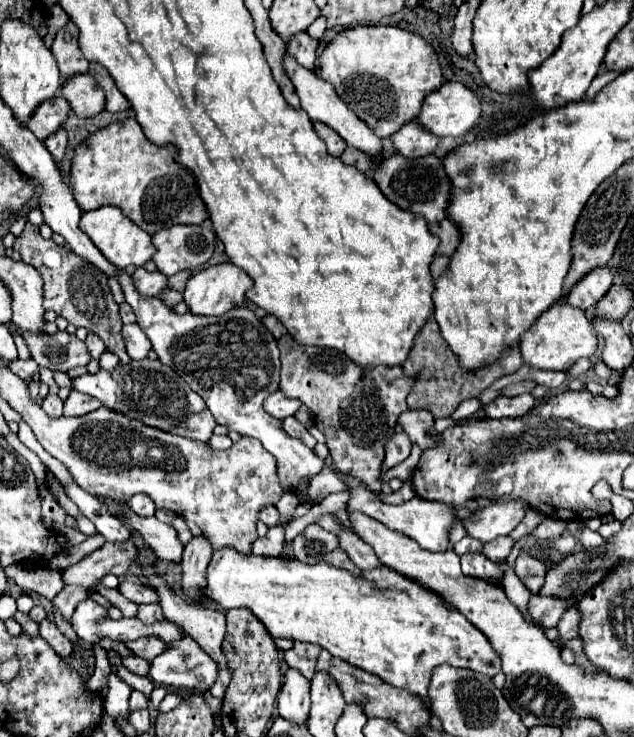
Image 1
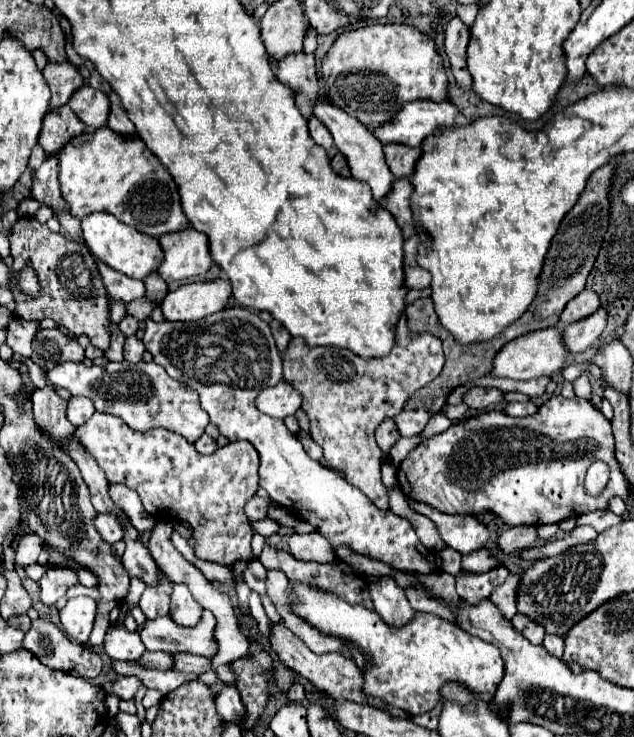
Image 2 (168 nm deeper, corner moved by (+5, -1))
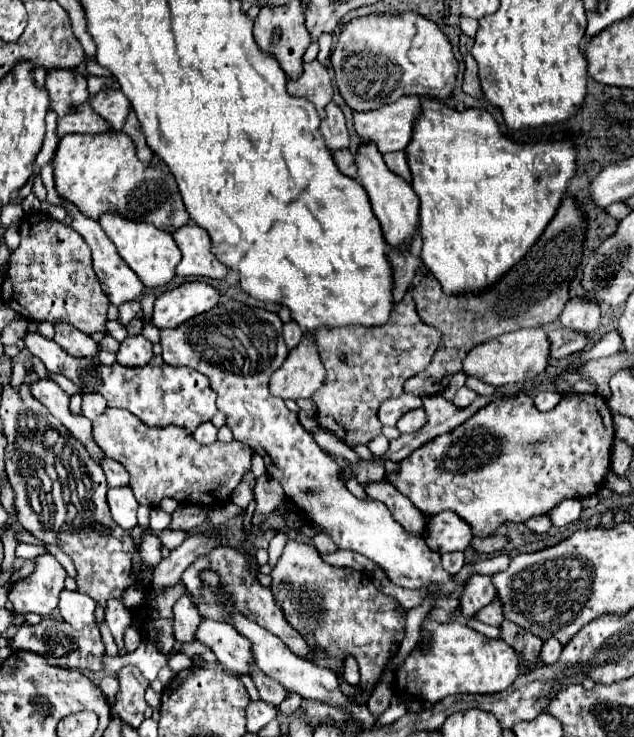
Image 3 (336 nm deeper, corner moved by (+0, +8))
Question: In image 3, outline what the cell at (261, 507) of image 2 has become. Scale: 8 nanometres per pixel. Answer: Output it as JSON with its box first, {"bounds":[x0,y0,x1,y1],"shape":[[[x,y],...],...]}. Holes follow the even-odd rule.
{"bounds":[231,472,255,508],"shape":[[[249,472],[249,474],[245,474],[245,478],[241,480],[241,486],[237,486],[237,492],[233,492],[233,498],[231,498],[231,500],[233,500],[237,506],[247,508],[247,506],[255,500],[253,488],[255,488],[255,478],[253,478],[253,474]]]}

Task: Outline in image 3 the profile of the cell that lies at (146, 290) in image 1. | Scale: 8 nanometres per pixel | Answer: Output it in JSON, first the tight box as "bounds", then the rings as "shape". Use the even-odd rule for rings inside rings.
{"bounds":[61,198,145,306],"shape":[[[61,198],[61,202],[63,202],[63,208],[67,210],[67,214],[69,214],[69,218],[71,218],[71,228],[73,228],[75,232],[79,232],[79,234],[85,238],[85,242],[89,244],[89,248],[91,248],[91,252],[93,252],[93,268],[95,268],[95,274],[97,274],[97,278],[99,278],[99,282],[101,282],[105,294],[109,296],[111,304],[121,306],[121,304],[125,304],[125,302],[131,302],[131,300],[141,298],[141,296],[143,296],[143,290],[145,290],[143,282],[137,280],[137,274],[135,274],[133,270],[129,270],[129,266],[125,266],[125,262],[121,262],[121,256],[117,254],[117,250],[113,250],[113,244],[109,242],[109,238],[105,238],[105,232],[101,230],[99,222],[93,220],[93,218],[85,218],[85,216],[77,210],[77,206],[73,206],[69,200]]]}

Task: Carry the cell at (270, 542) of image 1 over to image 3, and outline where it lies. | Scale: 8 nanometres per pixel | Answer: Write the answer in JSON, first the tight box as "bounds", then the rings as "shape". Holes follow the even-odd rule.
{"bounds":[271,540,405,690],"shape":[[[295,540],[285,544],[277,566],[271,570],[271,578],[273,594],[277,602],[281,602],[281,608],[293,628],[299,630],[311,646],[329,654],[329,662],[321,662],[319,656],[309,656],[309,660],[335,670],[337,662],[343,660],[345,654],[353,654],[359,662],[361,688],[373,690],[393,644],[401,642],[405,634],[405,618],[399,614],[401,606],[397,600],[379,592],[365,572],[331,566],[321,558],[313,544]]]}

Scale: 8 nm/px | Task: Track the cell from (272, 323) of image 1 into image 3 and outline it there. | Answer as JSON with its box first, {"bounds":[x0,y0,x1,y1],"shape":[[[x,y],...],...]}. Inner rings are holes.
{"bounds":[283,320,303,350],"shape":[[[291,320],[291,322],[285,322],[285,324],[283,324],[283,338],[285,338],[285,344],[287,344],[287,348],[289,348],[289,350],[291,350],[291,348],[295,348],[295,346],[301,342],[303,332],[301,332],[301,328],[297,326],[297,322],[295,322],[295,320]]]}

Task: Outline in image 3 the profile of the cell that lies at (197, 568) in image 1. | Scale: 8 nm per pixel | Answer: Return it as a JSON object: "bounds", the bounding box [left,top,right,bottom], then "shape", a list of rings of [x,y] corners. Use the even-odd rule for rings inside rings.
{"bounds":[173,594,199,642],"shape":[[[181,594],[181,598],[173,606],[173,630],[177,642],[195,640],[195,632],[199,626],[199,610],[189,594]]]}

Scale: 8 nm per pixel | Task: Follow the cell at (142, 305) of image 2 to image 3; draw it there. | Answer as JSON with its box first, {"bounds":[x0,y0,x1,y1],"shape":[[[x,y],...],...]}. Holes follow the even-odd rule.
{"bounds":[119,300,141,324],"shape":[[[137,300],[125,302],[123,306],[119,306],[119,320],[121,320],[121,324],[129,324],[129,320],[133,320],[139,312],[141,312],[141,304]]]}

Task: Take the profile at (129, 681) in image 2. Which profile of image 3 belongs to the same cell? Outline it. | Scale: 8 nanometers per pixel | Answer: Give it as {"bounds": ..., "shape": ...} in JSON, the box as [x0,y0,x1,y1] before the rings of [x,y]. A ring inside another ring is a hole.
{"bounds":[99,676,119,698],"shape":[[[105,676],[105,678],[99,682],[99,686],[101,686],[101,690],[103,690],[103,694],[105,694],[107,698],[113,698],[113,696],[117,694],[117,690],[119,690],[119,680],[117,680],[115,676]]]}

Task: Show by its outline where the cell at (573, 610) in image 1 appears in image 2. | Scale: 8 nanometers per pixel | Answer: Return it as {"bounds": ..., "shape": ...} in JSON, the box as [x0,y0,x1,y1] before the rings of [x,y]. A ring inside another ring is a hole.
{"bounds":[542,635,564,659],"shape":[[[546,635],[546,639],[544,639],[542,645],[544,645],[544,649],[550,655],[562,659],[562,653],[564,653],[564,639],[562,637],[558,637],[558,635]]]}

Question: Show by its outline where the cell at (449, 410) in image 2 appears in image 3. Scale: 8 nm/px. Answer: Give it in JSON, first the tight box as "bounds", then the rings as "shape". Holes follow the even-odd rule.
{"bounds":[397,408,427,434],"shape":[[[415,408],[415,410],[409,410],[407,414],[401,416],[401,420],[397,422],[397,428],[405,434],[409,432],[417,432],[419,428],[423,428],[427,422],[427,412],[425,408]]]}

